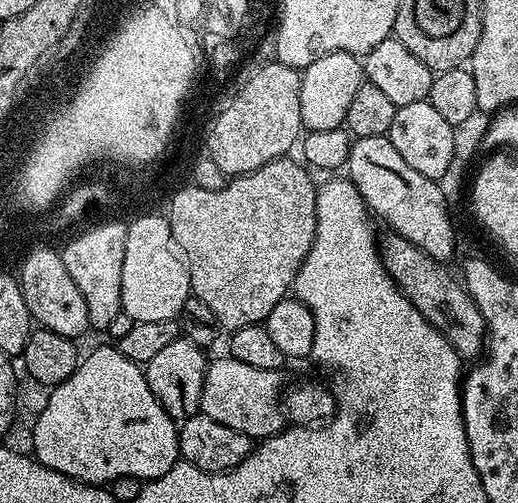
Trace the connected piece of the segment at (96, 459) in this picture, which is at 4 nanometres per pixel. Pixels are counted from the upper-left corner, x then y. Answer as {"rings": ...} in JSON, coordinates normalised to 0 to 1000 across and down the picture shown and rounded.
{"rings":[[[214,688],[214,692],[183,692],[170,708],[166,702],[154,714],[149,736],[141,736],[141,744],[133,744],[133,751],[125,759],[104,765],[97,773],[91,805],[79,815],[79,823],[71,831],[71,847],[60,857],[56,891],[68,913],[77,915],[87,926],[95,926],[95,934],[110,934],[133,950],[154,954],[158,962],[185,966],[212,966],[226,950],[264,950],[278,958],[301,954],[311,950],[311,942],[326,936],[336,922],[347,920],[349,915],[346,905],[346,855],[340,837],[332,835],[330,825],[311,807],[311,799],[303,799],[295,775],[288,775],[282,738],[270,726],[259,724],[249,712],[241,712],[241,704],[234,704],[228,690],[222,688]]]}

